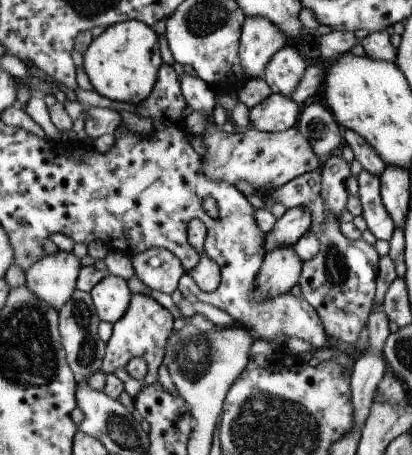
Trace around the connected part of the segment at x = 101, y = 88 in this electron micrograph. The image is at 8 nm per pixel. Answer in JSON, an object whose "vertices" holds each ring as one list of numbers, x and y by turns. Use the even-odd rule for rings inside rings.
{"vertices":[[132,20,107,27,92,39,84,54,83,69,93,90,99,95,136,106,154,92,162,66,161,48,155,30,146,22]]}

